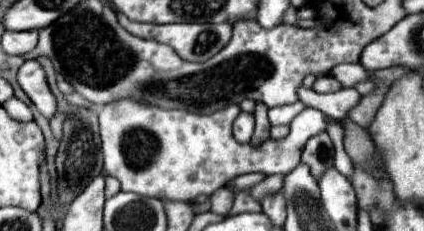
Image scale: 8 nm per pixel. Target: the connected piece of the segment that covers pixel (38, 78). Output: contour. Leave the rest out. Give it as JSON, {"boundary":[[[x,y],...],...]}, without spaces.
{"boundary":[[[36,59],[26,60],[23,63],[17,72],[17,82],[45,118],[51,118],[55,114],[57,102],[47,86],[45,72],[37,64]]]}

